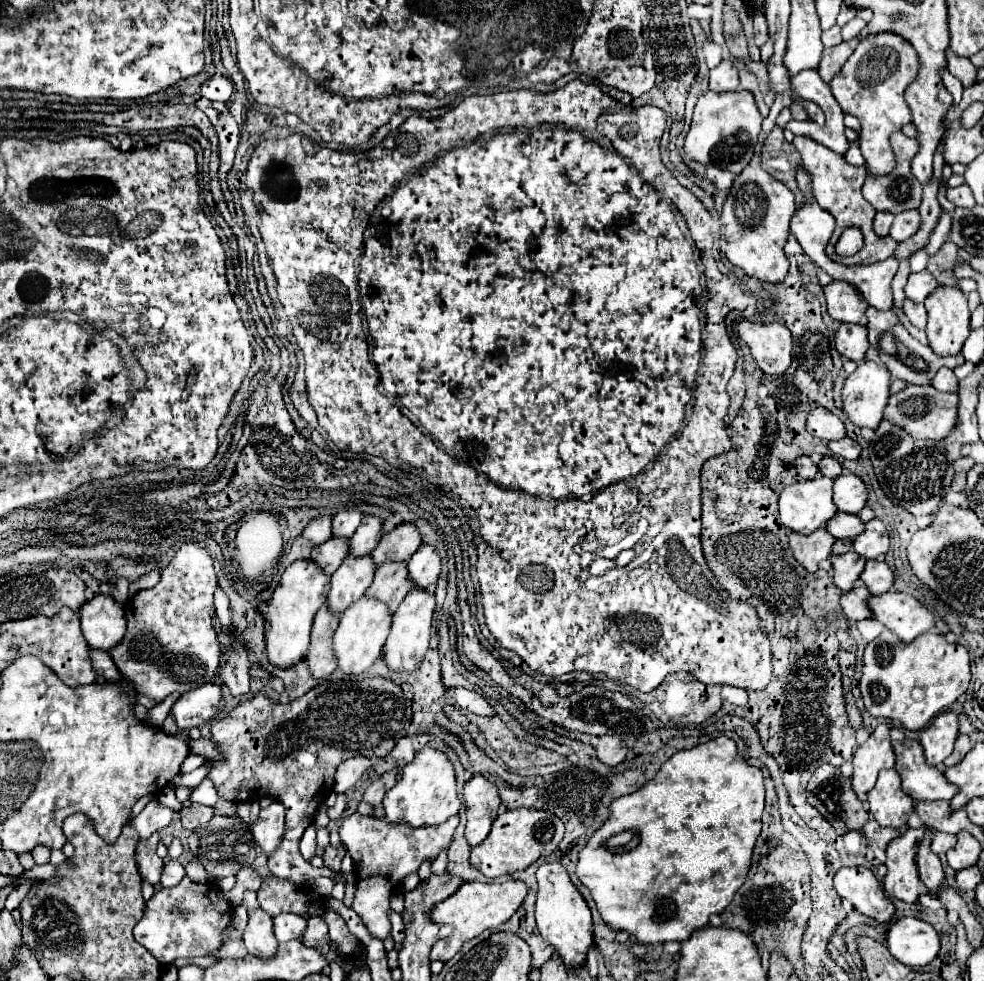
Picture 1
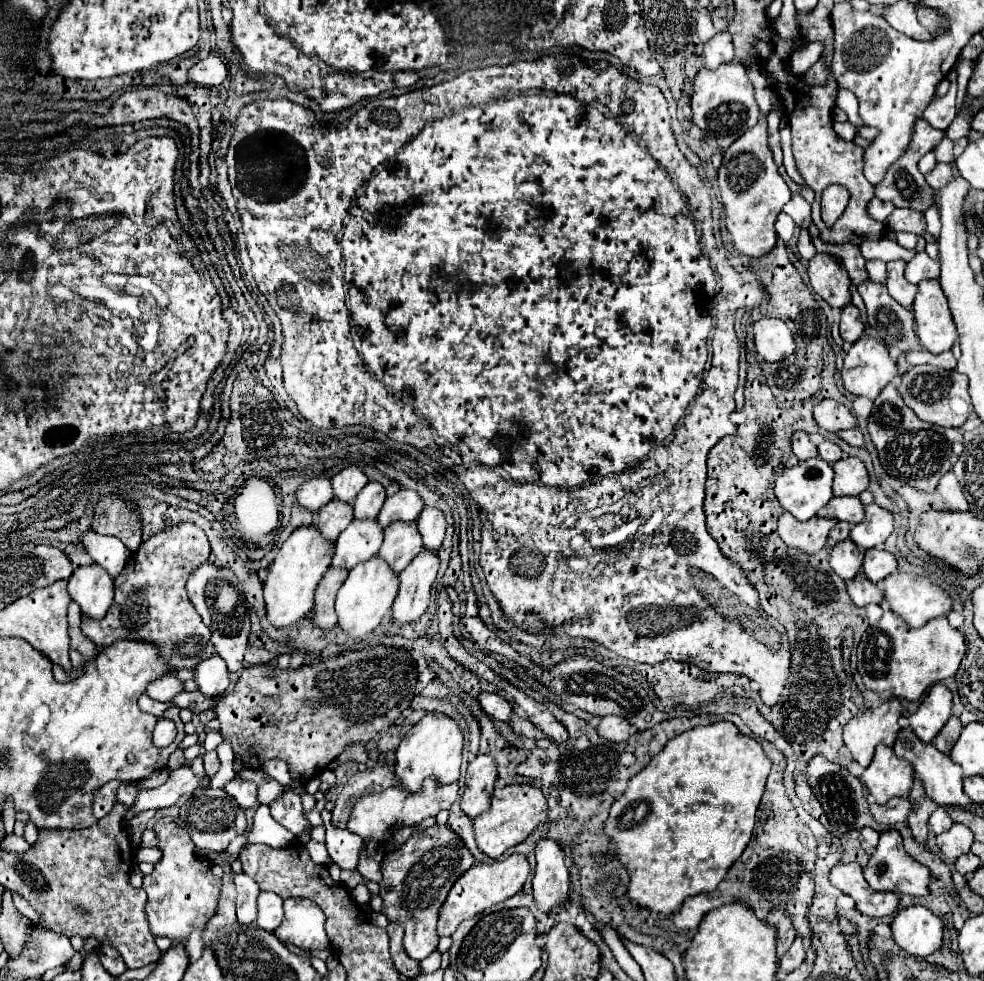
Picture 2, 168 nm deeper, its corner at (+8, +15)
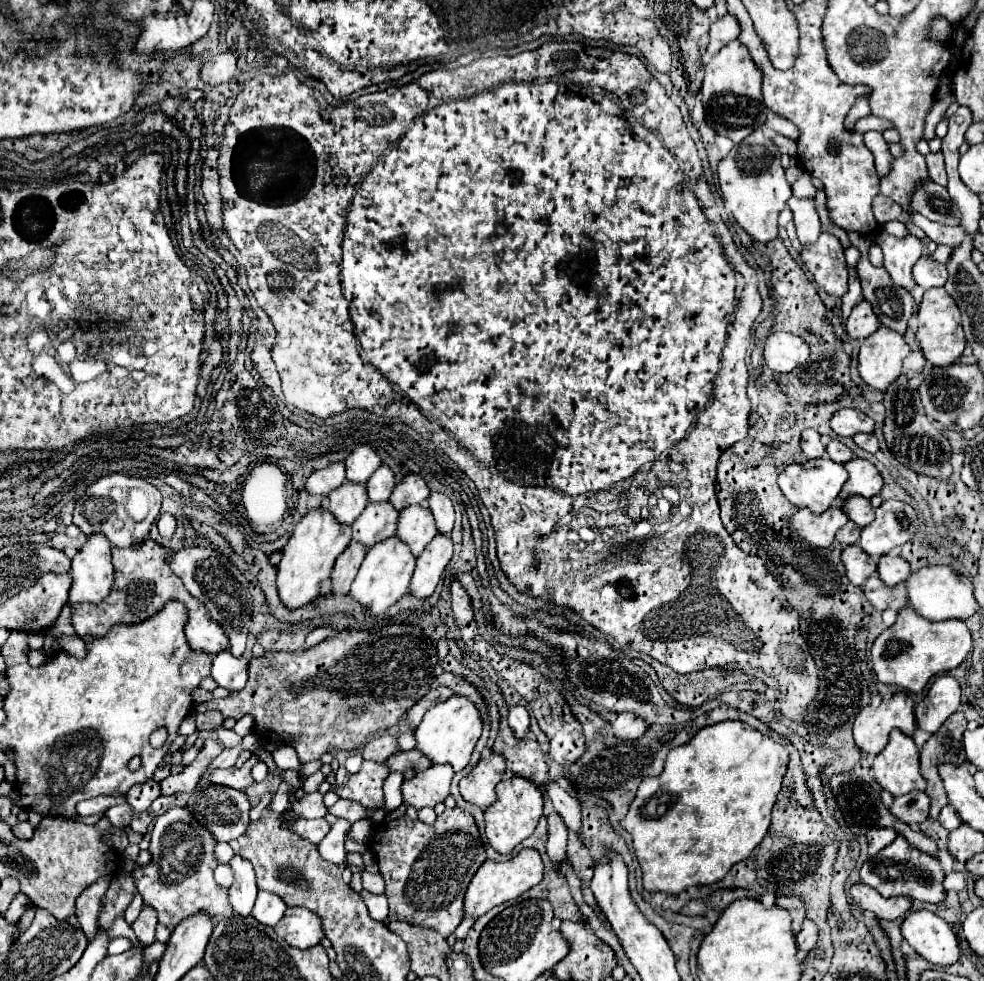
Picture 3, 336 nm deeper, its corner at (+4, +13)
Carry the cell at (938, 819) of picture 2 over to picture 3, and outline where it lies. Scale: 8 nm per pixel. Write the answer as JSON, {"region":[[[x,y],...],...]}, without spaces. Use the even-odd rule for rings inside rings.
{"region":[[[945,806],[945,808],[941,810],[939,822],[941,822],[941,826],[943,826],[945,830],[955,830],[955,828],[961,826],[961,820],[957,818],[957,814],[955,814],[955,810],[953,810],[951,806]]]}

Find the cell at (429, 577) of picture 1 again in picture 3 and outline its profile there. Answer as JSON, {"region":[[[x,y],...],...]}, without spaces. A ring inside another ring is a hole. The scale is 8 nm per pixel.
{"region":[[[433,492],[433,494],[427,498],[427,506],[429,506],[429,510],[431,510],[433,516],[435,516],[435,524],[437,524],[439,534],[451,536],[453,520],[455,520],[455,512],[453,512],[451,500],[449,500],[445,494]]]}

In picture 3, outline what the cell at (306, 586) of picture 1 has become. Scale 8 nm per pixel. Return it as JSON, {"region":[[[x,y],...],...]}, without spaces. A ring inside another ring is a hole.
{"region":[[[319,508],[303,516],[295,526],[287,546],[283,548],[283,558],[277,566],[277,590],[281,604],[287,610],[299,610],[311,604],[319,596],[321,582],[331,576],[337,556],[349,546],[349,542],[351,542],[351,528],[335,522],[331,512]]]}

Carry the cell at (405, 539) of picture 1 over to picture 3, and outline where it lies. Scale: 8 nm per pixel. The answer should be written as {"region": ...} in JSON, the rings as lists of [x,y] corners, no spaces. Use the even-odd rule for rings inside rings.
{"region":[[[407,474],[399,486],[395,486],[389,502],[391,506],[401,512],[407,506],[413,504],[423,504],[429,498],[429,488],[423,482],[423,478],[419,474]]]}

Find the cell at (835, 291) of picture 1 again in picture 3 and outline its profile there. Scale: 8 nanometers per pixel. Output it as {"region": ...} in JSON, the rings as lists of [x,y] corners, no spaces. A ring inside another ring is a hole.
{"region":[[[821,232],[819,240],[811,246],[803,246],[801,258],[807,270],[813,274],[819,288],[829,296],[843,298],[849,288],[847,262],[841,242],[833,234]]]}

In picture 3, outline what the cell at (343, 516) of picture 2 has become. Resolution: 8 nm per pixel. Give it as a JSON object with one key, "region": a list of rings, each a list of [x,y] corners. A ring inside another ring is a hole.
{"region":[[[345,482],[335,494],[329,494],[329,512],[341,522],[351,524],[359,518],[359,514],[367,506],[367,490],[365,486],[355,486],[353,482]]]}

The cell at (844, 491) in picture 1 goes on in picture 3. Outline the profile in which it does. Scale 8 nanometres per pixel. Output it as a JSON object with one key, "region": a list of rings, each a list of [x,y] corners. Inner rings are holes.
{"region":[[[853,458],[845,464],[845,470],[849,472],[849,480],[845,482],[845,486],[839,494],[843,500],[853,494],[859,494],[863,498],[871,498],[871,496],[879,494],[879,490],[883,486],[883,478],[869,460]]]}

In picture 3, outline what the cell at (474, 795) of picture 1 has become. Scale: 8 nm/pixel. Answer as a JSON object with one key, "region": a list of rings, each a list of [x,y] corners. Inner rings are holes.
{"region":[[[493,752],[491,756],[481,758],[477,762],[477,766],[471,770],[471,774],[461,778],[461,782],[459,782],[461,796],[469,804],[475,804],[481,810],[485,810],[487,806],[491,806],[497,800],[495,786],[501,780],[503,772],[505,772],[505,758],[503,756]]]}

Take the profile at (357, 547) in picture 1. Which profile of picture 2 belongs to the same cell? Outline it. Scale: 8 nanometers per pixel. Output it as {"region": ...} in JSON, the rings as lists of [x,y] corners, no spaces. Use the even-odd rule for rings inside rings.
{"region":[[[371,480],[355,498],[355,518],[357,520],[367,520],[367,518],[377,518],[381,506],[385,502],[385,488],[381,482]]]}

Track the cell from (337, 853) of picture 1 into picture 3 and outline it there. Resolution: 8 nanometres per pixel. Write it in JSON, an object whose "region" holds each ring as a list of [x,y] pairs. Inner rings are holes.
{"region":[[[417,750],[397,752],[391,758],[387,758],[385,762],[389,766],[389,772],[401,772],[401,774],[405,774],[407,770],[423,772],[427,768],[427,758],[423,758],[423,754],[419,754]]]}

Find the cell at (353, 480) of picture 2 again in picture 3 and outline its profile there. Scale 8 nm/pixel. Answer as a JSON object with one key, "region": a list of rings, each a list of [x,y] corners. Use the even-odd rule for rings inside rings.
{"region":[[[359,446],[353,450],[353,454],[347,456],[345,466],[347,466],[347,480],[355,484],[365,484],[371,478],[371,474],[381,466],[381,458],[373,448]]]}

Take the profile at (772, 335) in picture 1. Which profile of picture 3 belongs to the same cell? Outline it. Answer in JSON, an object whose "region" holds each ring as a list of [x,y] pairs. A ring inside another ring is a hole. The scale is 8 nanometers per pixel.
{"region":[[[773,332],[765,340],[765,362],[775,372],[791,372],[809,358],[809,346],[805,340],[791,332]]]}

